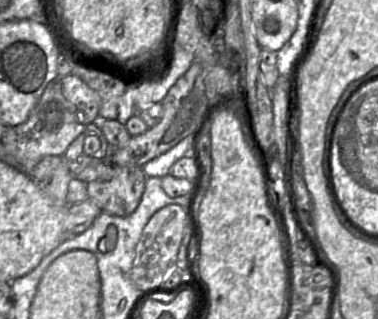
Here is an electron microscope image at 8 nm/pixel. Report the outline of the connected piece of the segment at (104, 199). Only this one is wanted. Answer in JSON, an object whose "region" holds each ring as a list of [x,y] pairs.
{"region":[[[116,167],[112,179],[87,183],[87,196],[102,212],[125,217],[139,205],[146,178],[141,167]]]}

